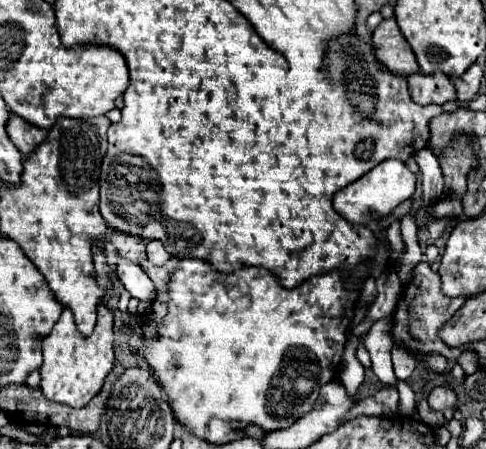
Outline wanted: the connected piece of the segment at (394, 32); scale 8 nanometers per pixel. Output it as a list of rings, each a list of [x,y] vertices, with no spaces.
[[[394,18],[382,20],[378,28],[374,28],[372,42],[376,48],[376,58],[382,64],[386,64],[390,72],[402,72],[406,76],[418,72],[414,52],[410,50],[408,42],[402,38],[402,32],[398,30]]]

